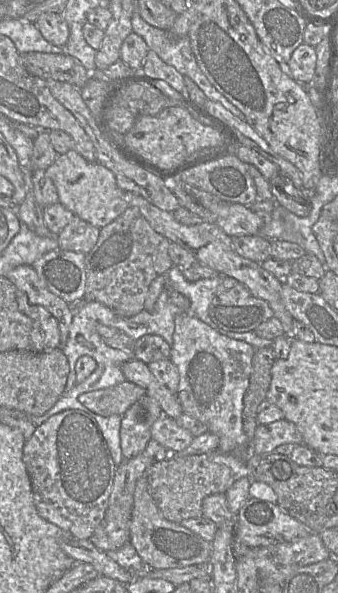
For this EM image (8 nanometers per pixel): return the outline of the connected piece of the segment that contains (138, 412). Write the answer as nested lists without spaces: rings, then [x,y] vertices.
[[[148,395],[136,401],[122,415],[120,438],[123,461],[145,451],[152,439],[151,427],[162,416],[160,405]]]

